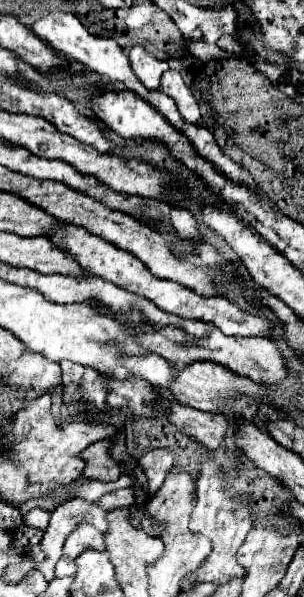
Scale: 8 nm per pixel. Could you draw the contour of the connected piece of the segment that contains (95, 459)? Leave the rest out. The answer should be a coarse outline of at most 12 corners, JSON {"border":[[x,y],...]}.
{"border":[[112,438],[88,446],[84,476],[118,480],[122,468],[110,456]]}

